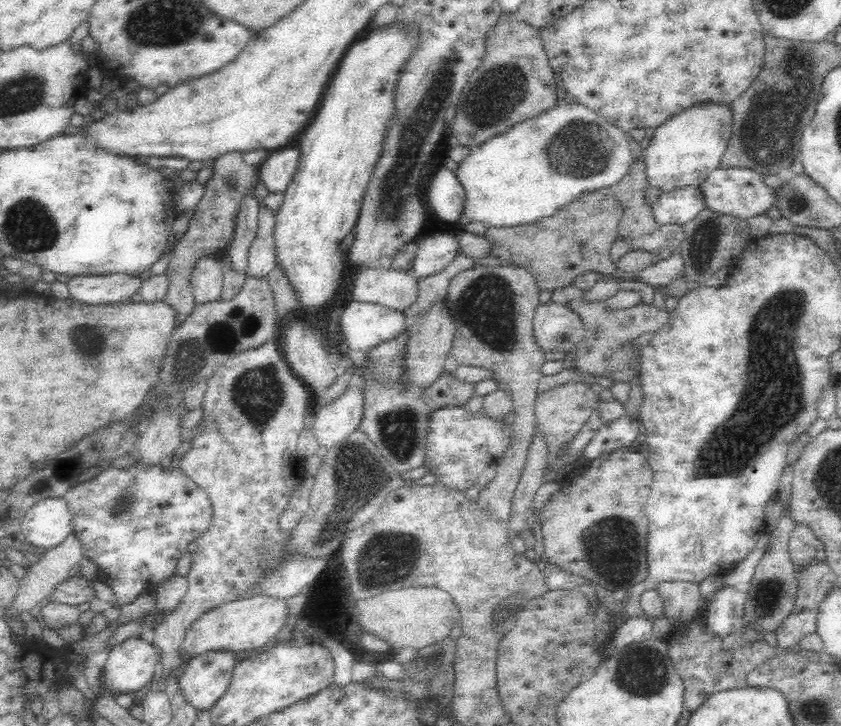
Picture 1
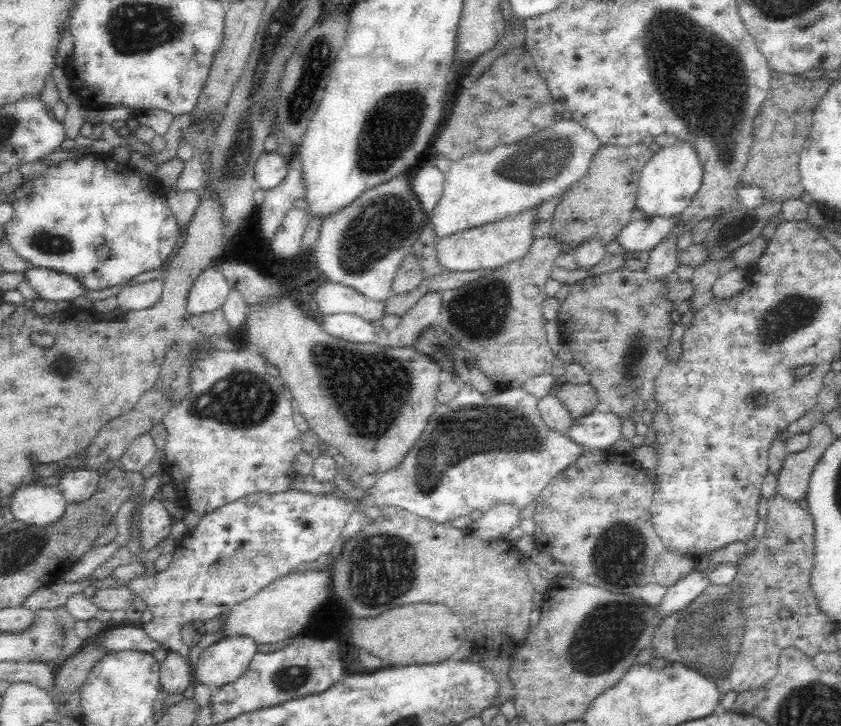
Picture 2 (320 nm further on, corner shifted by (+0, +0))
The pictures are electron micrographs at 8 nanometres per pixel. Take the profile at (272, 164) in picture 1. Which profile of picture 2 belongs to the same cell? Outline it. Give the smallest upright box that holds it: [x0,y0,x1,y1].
[254,150,288,191]

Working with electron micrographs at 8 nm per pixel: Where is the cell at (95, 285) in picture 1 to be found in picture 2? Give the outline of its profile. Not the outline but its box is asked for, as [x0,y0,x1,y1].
[24,267,87,302]

